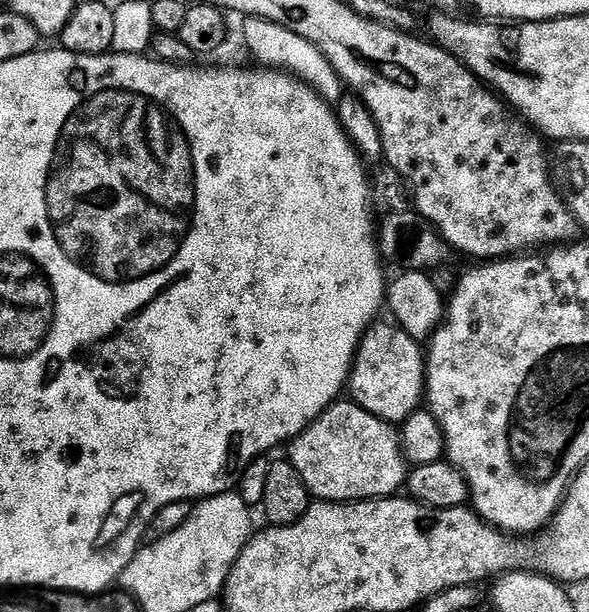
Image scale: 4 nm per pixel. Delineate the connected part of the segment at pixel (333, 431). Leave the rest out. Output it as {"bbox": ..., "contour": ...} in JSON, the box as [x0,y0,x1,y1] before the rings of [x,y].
{"bbox":[288,400,407,502],"contour":[[[338,400],[328,406],[302,434],[292,439],[288,450],[288,461],[299,472],[310,495],[322,502],[391,498],[405,485],[407,463],[398,431],[352,400]]]}

